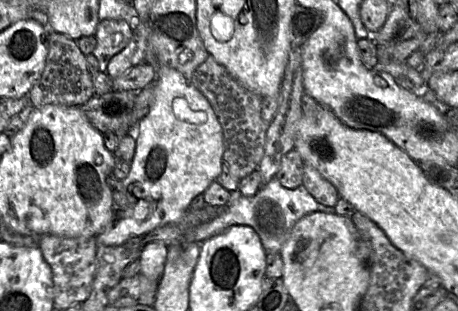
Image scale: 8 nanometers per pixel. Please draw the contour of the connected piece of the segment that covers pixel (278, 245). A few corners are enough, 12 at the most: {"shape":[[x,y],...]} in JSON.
{"shape":[[276,178],[254,196],[231,193],[216,218],[180,243],[202,244],[233,225],[280,254],[292,228],[312,212],[335,214],[303,184]]}

